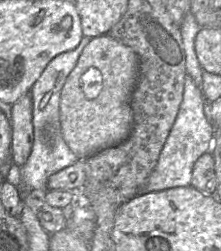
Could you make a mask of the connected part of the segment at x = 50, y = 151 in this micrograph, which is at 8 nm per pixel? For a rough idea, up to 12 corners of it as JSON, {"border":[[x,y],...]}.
{"border":[[82,50],[51,59],[29,91],[33,142],[22,186],[44,195],[49,176],[78,160],[63,139],[60,92]]}

